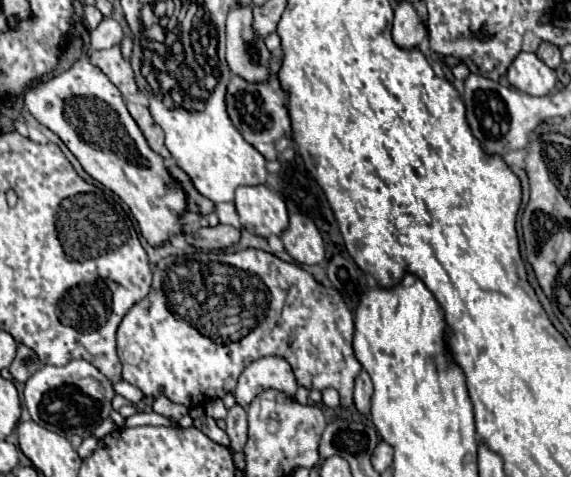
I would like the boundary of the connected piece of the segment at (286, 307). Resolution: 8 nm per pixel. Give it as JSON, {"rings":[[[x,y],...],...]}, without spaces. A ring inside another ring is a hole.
{"rings":[[[248,248],[248,250],[242,250],[242,252],[221,252],[218,254],[216,252],[196,252],[196,254],[188,254],[188,256],[168,256],[168,258],[162,258],[158,264],[154,264],[154,284],[152,284],[152,292],[150,292],[144,300],[140,300],[138,304],[134,304],[134,306],[128,310],[128,314],[122,318],[122,322],[120,322],[120,326],[118,326],[118,332],[116,332],[116,340],[118,340],[118,358],[120,358],[120,362],[122,362],[122,380],[126,380],[126,382],[130,382],[132,386],[140,388],[140,390],[144,392],[144,396],[152,396],[152,398],[166,396],[168,400],[172,400],[172,402],[176,402],[176,404],[182,404],[182,406],[186,406],[186,408],[194,408],[196,404],[200,406],[200,400],[206,402],[206,400],[216,398],[216,396],[218,396],[218,398],[224,398],[228,392],[232,392],[232,390],[236,388],[238,376],[242,374],[242,370],[244,370],[252,360],[258,360],[258,358],[264,358],[264,356],[284,356],[284,358],[292,364],[294,374],[296,374],[296,380],[298,380],[300,386],[304,386],[306,390],[320,390],[320,392],[326,390],[326,388],[336,388],[338,394],[340,394],[342,406],[344,406],[344,408],[352,408],[352,406],[354,406],[354,402],[352,402],[354,380],[356,380],[356,376],[358,376],[360,370],[362,370],[360,362],[356,360],[356,356],[354,356],[354,352],[352,352],[352,334],[354,334],[354,320],[352,320],[352,314],[350,314],[350,310],[346,308],[344,298],[340,296],[340,292],[336,292],[336,290],[332,290],[332,288],[328,290],[326,286],[322,286],[320,282],[316,282],[312,274],[308,274],[306,270],[302,270],[302,268],[296,266],[296,264],[284,262],[284,260],[276,258],[274,254],[270,254],[270,252]],[[206,258],[208,258],[208,262],[212,259],[216,259],[220,264],[204,266],[204,264],[206,264]],[[158,284],[166,284],[166,292],[170,292],[170,308],[174,308],[174,312],[178,312],[178,316],[182,316],[182,318],[176,318],[176,314],[168,308],[166,292],[164,292],[164,288],[156,288]],[[184,298],[196,298],[196,300],[192,300],[190,308],[186,308]],[[192,318],[210,318],[210,336],[214,336],[214,340],[218,340],[218,342],[214,342],[210,336],[204,336],[198,328],[192,328],[192,326],[190,326],[190,324],[194,322]]]}

